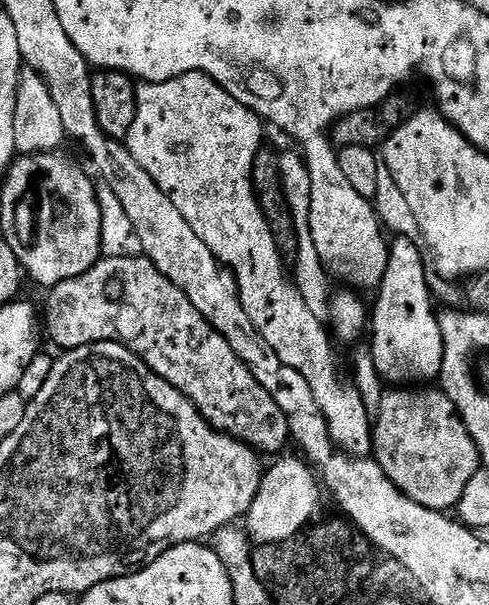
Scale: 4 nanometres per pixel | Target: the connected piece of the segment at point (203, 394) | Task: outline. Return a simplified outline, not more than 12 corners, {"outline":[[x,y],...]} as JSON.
{"outline":[[151,260],[53,285],[58,350],[117,340],[259,454],[284,410]]}

